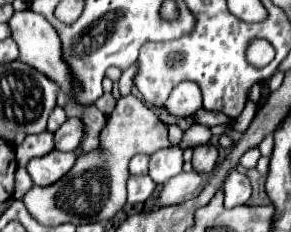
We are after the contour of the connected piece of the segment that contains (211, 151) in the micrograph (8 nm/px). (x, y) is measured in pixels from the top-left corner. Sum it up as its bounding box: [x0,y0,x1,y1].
[193,145,217,173]

